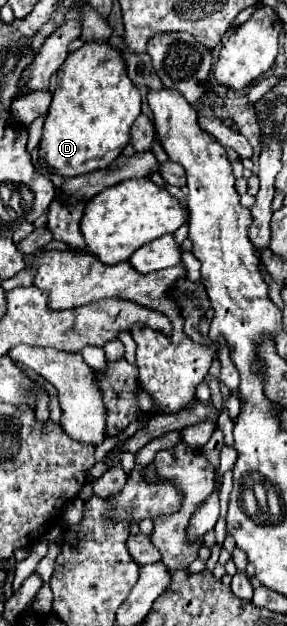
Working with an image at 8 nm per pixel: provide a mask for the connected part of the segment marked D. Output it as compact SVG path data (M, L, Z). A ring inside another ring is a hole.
M107 42L85 44L69 54L59 72L59 86L39 142L41 168L51 168L63 178L107 168L129 144L129 130L139 114L141 94L127 76L121 52Z

